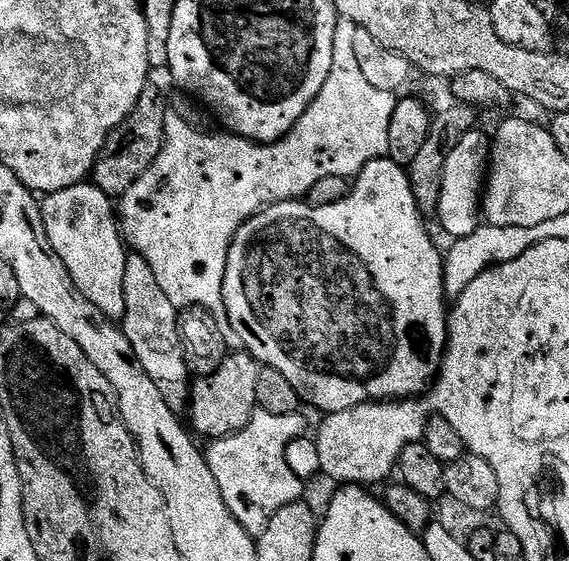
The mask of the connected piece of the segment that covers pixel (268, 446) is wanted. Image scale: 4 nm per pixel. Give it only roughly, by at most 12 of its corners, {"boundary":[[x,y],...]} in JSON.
{"boundary":[[257,408],[206,449],[230,515],[253,539],[305,496],[286,463],[303,412]]}

